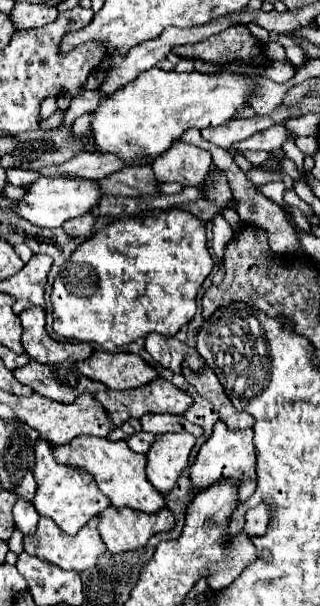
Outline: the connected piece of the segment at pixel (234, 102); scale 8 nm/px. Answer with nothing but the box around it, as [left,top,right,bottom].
[91,67,259,161]

